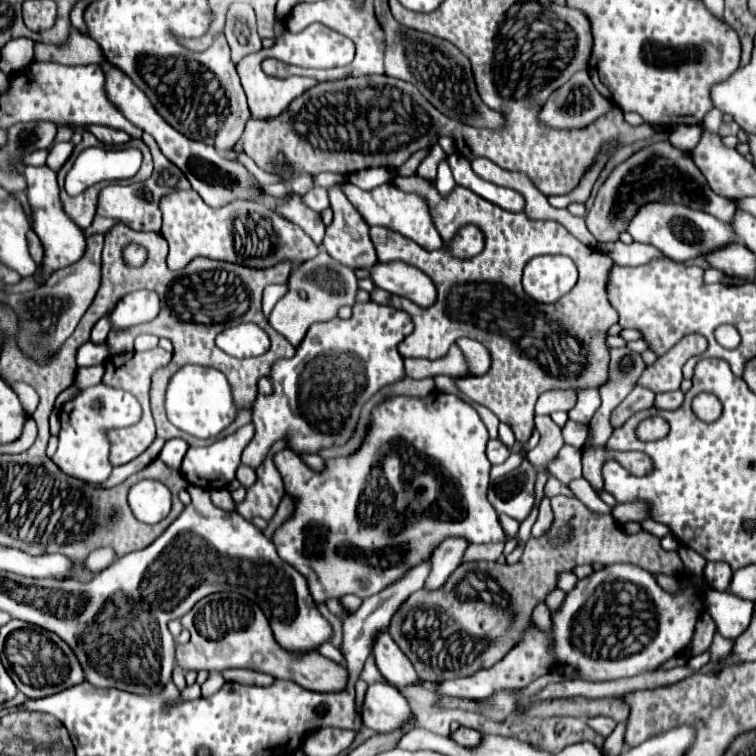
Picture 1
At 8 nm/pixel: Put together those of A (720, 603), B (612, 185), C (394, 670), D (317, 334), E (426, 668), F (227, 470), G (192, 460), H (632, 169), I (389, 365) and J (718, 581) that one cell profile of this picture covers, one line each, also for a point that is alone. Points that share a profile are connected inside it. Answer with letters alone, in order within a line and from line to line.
A
B H
C
D I
E
F G
J

